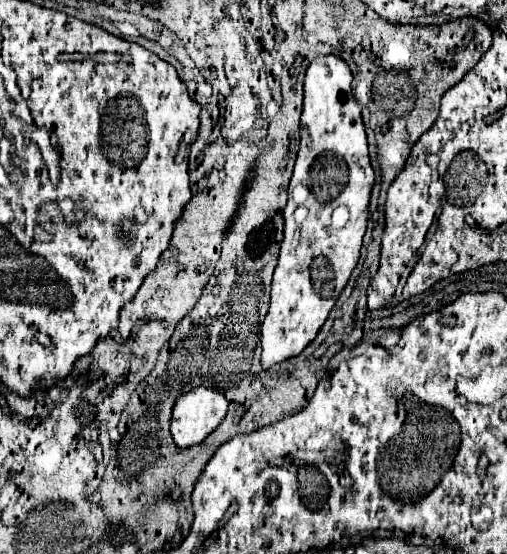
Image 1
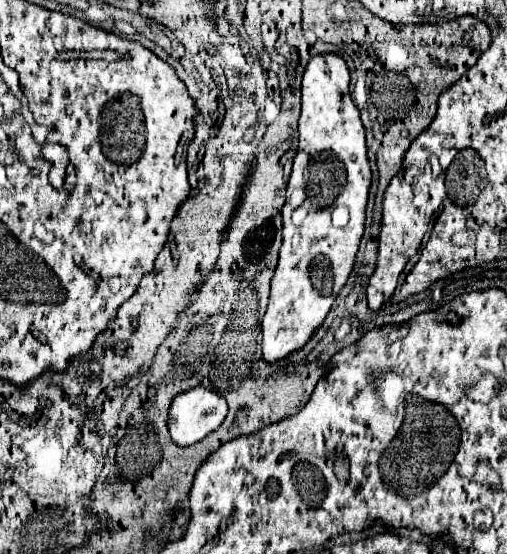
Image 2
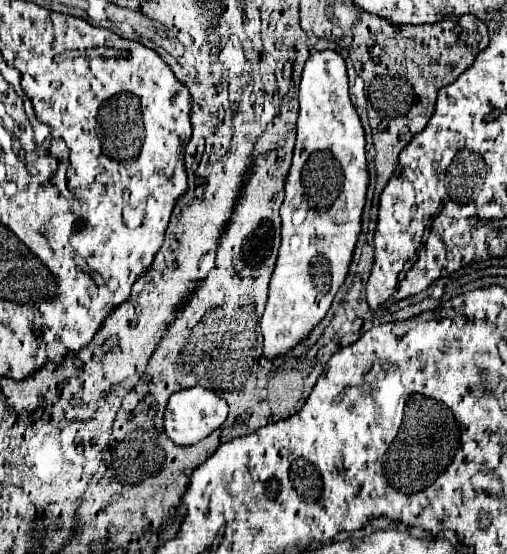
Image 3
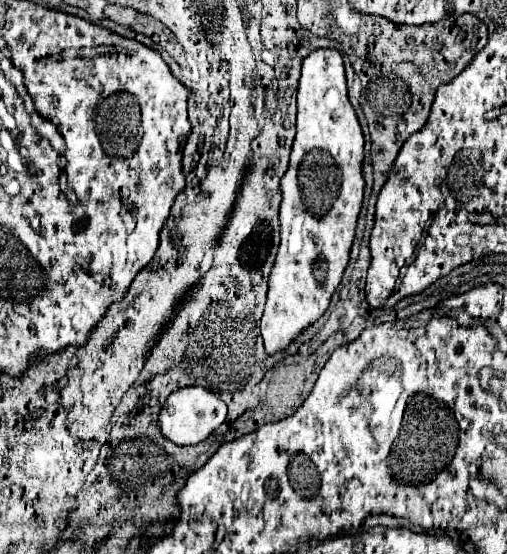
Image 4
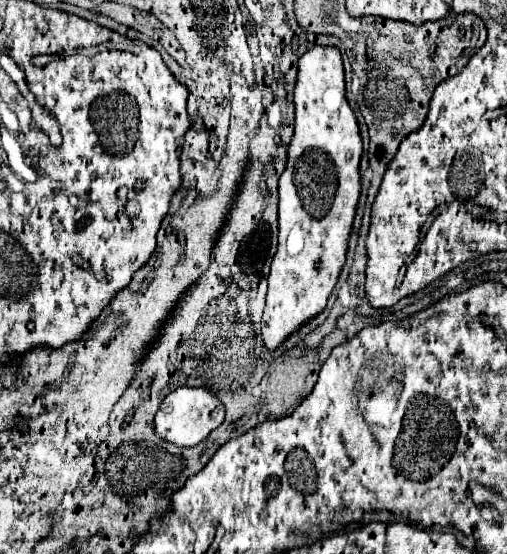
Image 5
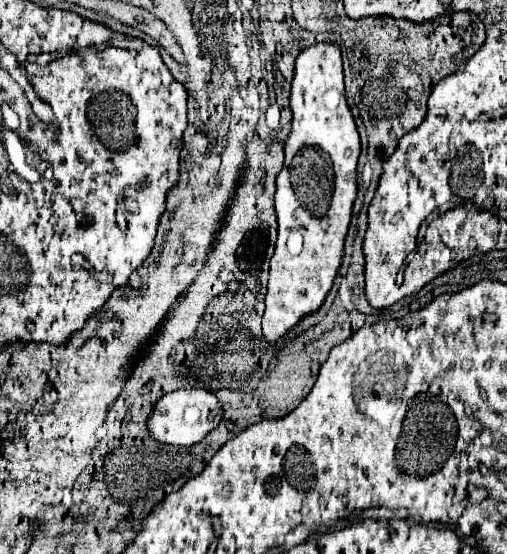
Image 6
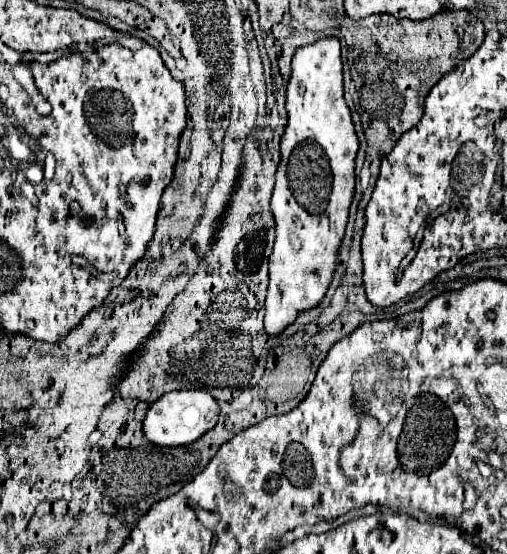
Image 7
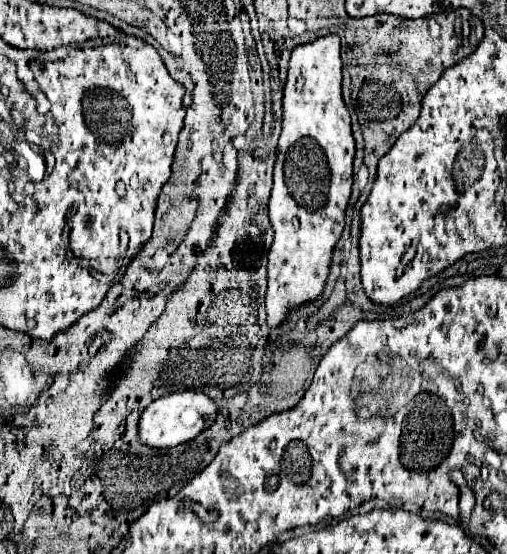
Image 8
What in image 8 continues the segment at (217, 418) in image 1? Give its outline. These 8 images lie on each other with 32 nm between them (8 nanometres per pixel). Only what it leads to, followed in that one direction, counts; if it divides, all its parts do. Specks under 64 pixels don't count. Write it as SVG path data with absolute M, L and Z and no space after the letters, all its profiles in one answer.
M196 390L172 392L154 400L140 418L140 440L152 448L172 448L194 440L202 430L210 428L218 416L218 406L210 396Z

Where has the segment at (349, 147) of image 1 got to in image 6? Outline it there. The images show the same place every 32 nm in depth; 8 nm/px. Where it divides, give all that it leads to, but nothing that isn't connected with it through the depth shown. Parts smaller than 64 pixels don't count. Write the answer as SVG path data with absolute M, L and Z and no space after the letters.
M320 42L302 50L296 58L296 74L292 82L292 132L286 142L284 168L276 180L276 216L278 216L278 242L276 252L270 260L270 280L266 294L266 310L262 316L262 334L270 346L290 332L304 316L316 312L342 266L344 240L352 220L352 206L358 194L358 156L360 136L356 130L354 116L344 98L344 74L342 56L338 44Z

